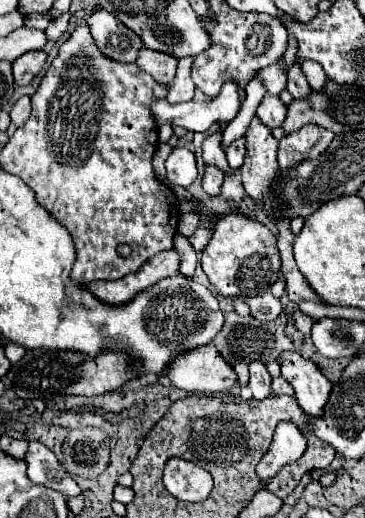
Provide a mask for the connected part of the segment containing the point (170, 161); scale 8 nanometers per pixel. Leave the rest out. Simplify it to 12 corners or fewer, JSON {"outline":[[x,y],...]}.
{"outline":[[174,148],[166,158],[170,188],[188,188],[198,176],[188,148]]}

